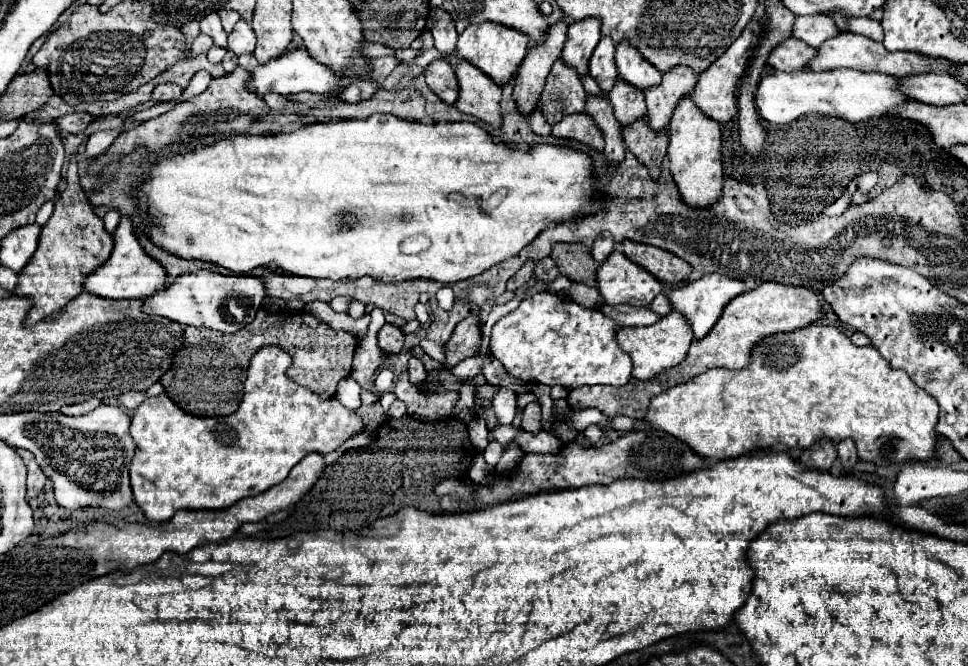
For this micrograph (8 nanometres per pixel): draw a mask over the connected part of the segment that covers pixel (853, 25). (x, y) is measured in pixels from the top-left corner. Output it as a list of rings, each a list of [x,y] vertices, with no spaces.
[[[851,17],[848,20],[849,31],[865,35],[874,41],[882,42],[884,37],[880,21],[872,20],[869,17]]]

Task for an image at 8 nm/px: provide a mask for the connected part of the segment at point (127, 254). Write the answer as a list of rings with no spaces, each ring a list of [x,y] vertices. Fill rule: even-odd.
[[[121,217],[119,227],[113,233],[115,239],[115,249],[107,263],[99,267],[99,271],[93,271],[93,275],[87,277],[85,281],[85,291],[107,297],[107,299],[145,299],[157,291],[163,291],[165,285],[169,285],[169,275],[165,267],[153,259],[137,241],[137,235],[133,233],[133,223],[131,217]]]

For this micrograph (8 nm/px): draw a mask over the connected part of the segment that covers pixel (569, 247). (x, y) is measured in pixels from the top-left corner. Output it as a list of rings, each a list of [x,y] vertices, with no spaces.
[[[555,243],[551,251],[551,259],[559,267],[559,273],[569,277],[571,281],[579,281],[585,285],[595,285],[595,261],[589,249],[581,243]]]

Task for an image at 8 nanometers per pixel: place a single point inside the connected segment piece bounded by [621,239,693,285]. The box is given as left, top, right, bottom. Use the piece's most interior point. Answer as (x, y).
(669, 268)

